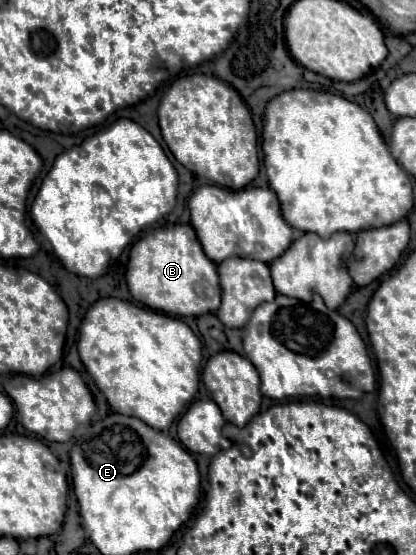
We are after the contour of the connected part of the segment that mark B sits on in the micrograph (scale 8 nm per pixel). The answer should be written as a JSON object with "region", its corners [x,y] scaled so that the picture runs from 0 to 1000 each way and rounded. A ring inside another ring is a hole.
{"region":[[[425,404],[416,411],[377,411],[358,414],[349,425],[339,425],[310,450],[310,472],[305,472],[305,515],[315,533],[382,562],[401,562],[416,569],[483,569],[502,562],[522,562],[526,555],[526,497],[517,490],[522,476],[502,468],[474,432],[474,422],[459,404]]]}

